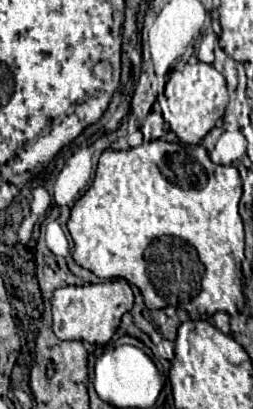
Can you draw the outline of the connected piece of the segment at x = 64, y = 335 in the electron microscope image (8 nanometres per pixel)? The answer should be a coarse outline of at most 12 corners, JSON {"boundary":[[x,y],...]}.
{"boundary":[[125,280],[57,288],[59,340],[107,344],[133,308]]}

